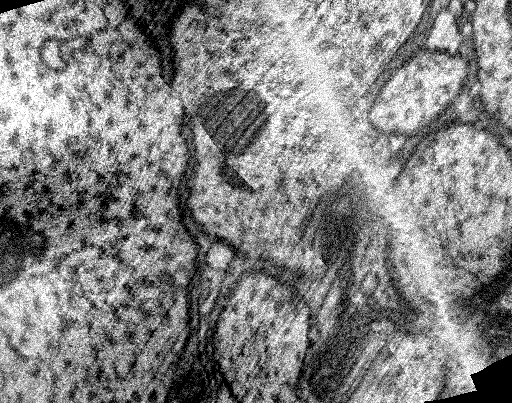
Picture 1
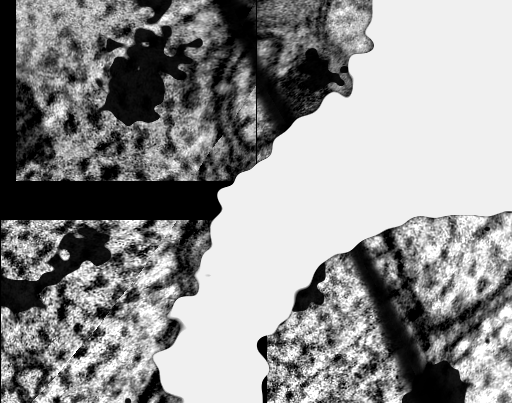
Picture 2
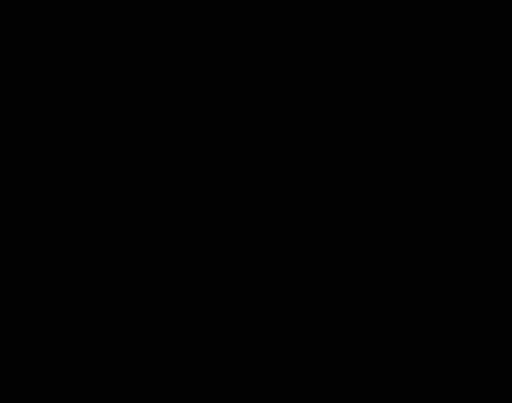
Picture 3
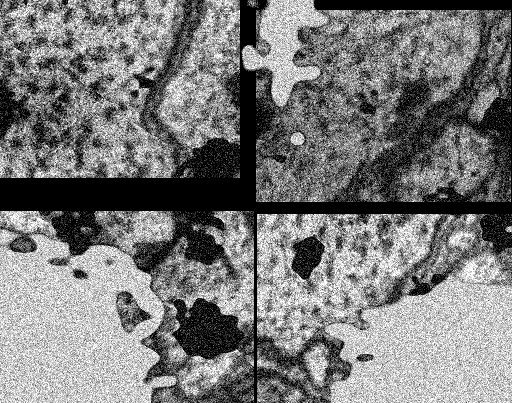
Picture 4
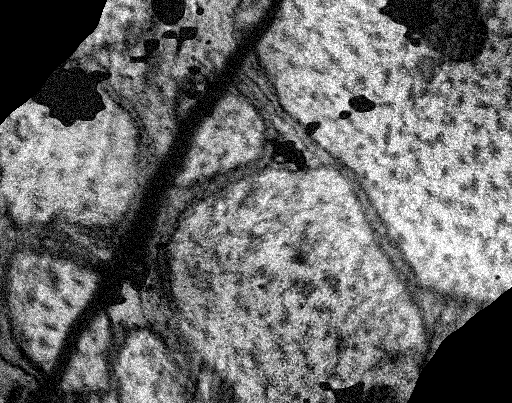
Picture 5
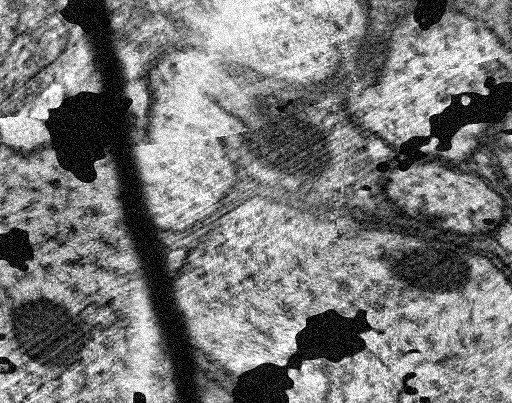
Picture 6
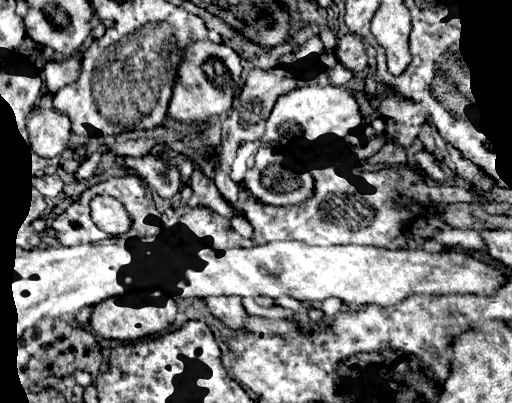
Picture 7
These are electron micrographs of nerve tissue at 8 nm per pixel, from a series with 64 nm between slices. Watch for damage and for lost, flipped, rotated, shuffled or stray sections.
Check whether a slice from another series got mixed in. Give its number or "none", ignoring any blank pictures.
7

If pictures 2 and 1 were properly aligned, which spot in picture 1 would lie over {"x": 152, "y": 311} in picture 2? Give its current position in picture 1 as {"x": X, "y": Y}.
{"x": 163, "y": 145}

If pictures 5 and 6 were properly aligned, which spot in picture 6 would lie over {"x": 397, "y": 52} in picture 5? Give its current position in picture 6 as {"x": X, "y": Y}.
{"x": 83, "y": 280}

